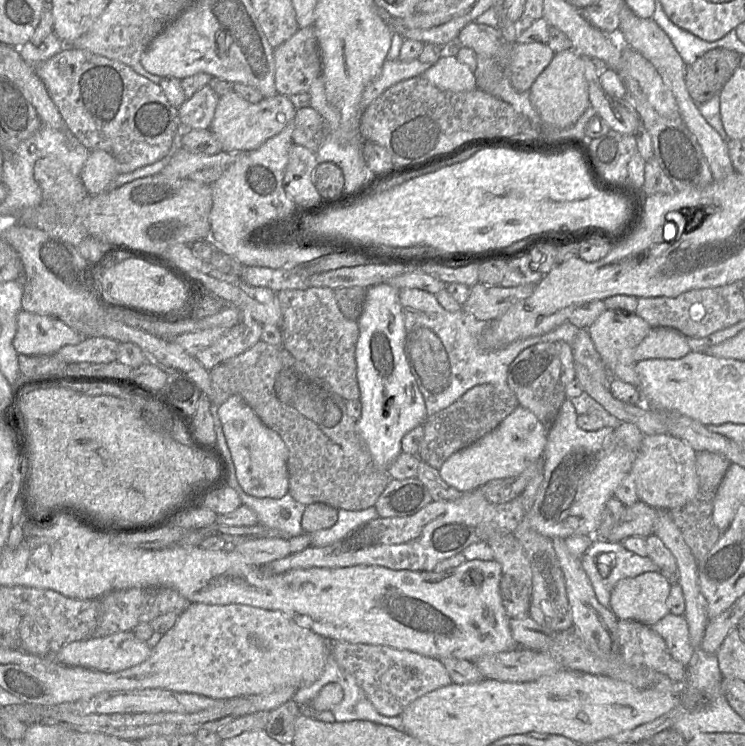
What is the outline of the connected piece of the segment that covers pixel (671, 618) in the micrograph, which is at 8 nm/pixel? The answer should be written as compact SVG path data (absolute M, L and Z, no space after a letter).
M667 614L650 627L663 638L672 658L687 667L694 648L690 643L686 618Z

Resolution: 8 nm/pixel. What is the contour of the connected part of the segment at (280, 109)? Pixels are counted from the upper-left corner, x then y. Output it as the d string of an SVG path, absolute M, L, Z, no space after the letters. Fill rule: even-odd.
M232 89L219 97L209 129L219 138L222 151L241 153L256 149L268 139L278 135L290 121L294 120L296 112L297 109L289 96L276 94L273 97L262 98L258 103L250 103Z

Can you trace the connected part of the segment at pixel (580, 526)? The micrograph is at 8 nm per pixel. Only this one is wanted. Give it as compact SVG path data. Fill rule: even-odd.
M566 399L547 433L543 453L544 479L529 514L531 527L551 540L573 535L596 536L606 502L630 474L637 455L637 451L618 441L615 429L604 427L584 431L577 426L576 420L575 408L570 399Z

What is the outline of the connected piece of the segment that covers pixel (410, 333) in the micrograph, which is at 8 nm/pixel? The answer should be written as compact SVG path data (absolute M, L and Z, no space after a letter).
M400 289L399 299L405 324L404 351L423 395L427 416L447 408L477 385L507 384L508 368L521 351L541 342L571 345L580 330L567 321L546 334L517 340L504 348L487 352L479 347L478 339L489 322L478 320L462 309L449 312L439 304L434 294L423 290Z

